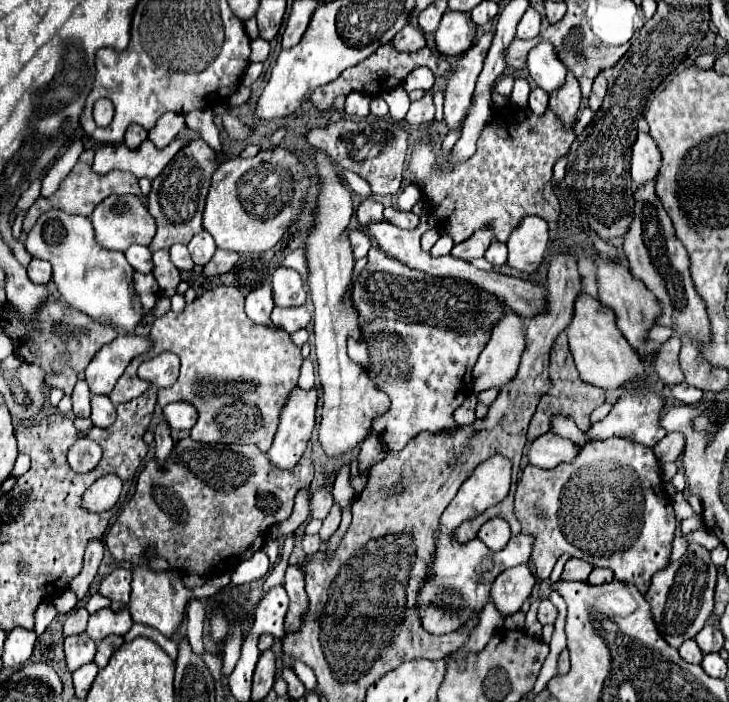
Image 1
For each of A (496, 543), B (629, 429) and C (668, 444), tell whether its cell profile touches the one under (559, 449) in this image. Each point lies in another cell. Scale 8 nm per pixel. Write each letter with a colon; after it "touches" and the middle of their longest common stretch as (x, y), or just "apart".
A: apart
B: apart
C: apart

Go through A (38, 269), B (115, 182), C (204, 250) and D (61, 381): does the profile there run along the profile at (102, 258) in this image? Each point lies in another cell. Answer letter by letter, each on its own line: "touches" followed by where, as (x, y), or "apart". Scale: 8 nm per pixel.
A: touches (45, 260)
B: touches (57, 209)
C: apart
D: touches (89, 315)

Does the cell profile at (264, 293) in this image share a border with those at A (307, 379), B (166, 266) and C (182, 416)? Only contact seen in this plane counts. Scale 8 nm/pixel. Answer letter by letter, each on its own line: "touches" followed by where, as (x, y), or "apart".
A: apart
B: apart
C: apart

